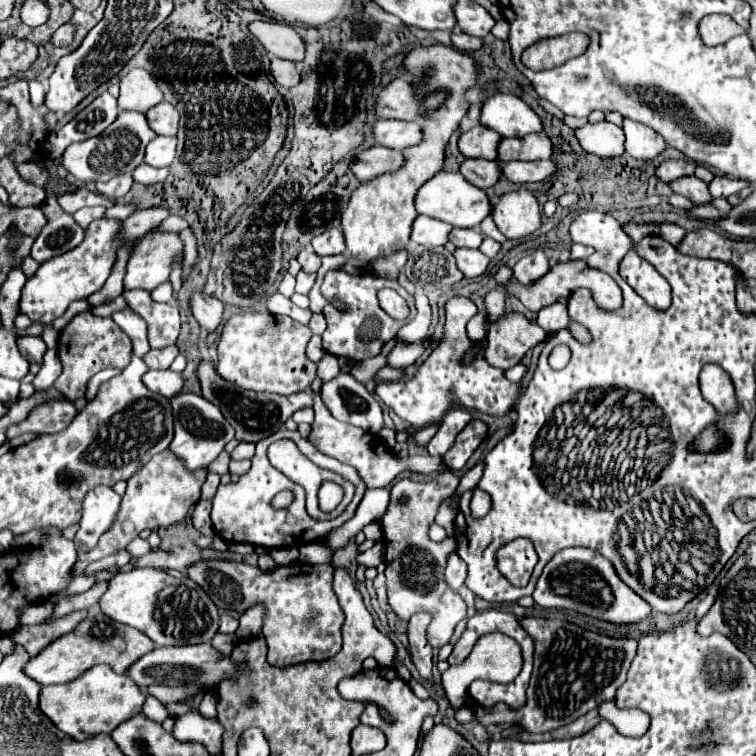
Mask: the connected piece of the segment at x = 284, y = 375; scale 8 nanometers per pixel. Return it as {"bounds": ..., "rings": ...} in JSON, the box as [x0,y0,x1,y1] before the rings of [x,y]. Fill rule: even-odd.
{"bounds":[216,312,316,394],"rings":[[[242,312],[232,316],[222,330],[218,342],[218,364],[216,372],[224,380],[256,392],[276,392],[276,394],[294,394],[306,390],[316,378],[316,364],[306,358],[306,344],[312,338],[308,326],[298,324],[286,316],[274,316],[270,312]]]}

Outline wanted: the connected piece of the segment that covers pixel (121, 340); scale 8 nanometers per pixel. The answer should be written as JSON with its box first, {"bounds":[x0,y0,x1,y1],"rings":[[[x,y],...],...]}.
{"bounds":[54,312,132,400],"rings":[[[82,312],[72,318],[72,322],[60,331],[57,352],[62,364],[62,375],[54,382],[68,400],[78,400],[86,392],[88,380],[104,368],[126,368],[132,356],[132,340],[122,332],[112,318],[98,318],[90,312]]]}

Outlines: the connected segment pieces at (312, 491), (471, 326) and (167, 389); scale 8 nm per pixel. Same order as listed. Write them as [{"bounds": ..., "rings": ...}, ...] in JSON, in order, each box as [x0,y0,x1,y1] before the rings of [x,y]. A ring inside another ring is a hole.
[{"bounds":[268,440,354,520],"rings":[[[278,440],[278,442],[270,444],[268,458],[282,474],[286,474],[290,480],[304,486],[304,490],[306,490],[306,510],[312,518],[332,520],[332,518],[340,516],[342,510],[350,504],[350,500],[354,496],[354,486],[348,484],[348,480],[342,480],[342,476],[338,476],[336,472],[326,472],[324,468],[318,468],[314,462],[310,462],[294,446],[292,440]],[[322,480],[332,480],[332,482],[336,482],[344,488],[344,500],[332,512],[322,512],[318,508],[318,496],[316,494],[318,494]]]},{"bounds":[466,312,486,340],"rings":[[[478,312],[466,326],[466,332],[468,332],[468,338],[470,340],[480,340],[486,336],[486,316],[482,312]]]},{"bounds":[144,370,184,398],"rings":[[[148,370],[144,376],[144,386],[166,398],[174,398],[176,394],[182,392],[184,376],[182,372],[172,372],[172,370]]]}]

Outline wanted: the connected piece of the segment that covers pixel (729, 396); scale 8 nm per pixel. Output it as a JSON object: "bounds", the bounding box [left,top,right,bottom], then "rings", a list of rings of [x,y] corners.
{"bounds":[700,364,738,414],"rings":[[[716,364],[704,366],[704,370],[700,374],[700,388],[702,388],[704,398],[710,404],[714,404],[714,408],[718,412],[728,414],[728,412],[738,410],[730,376],[720,366],[716,366]]]}

